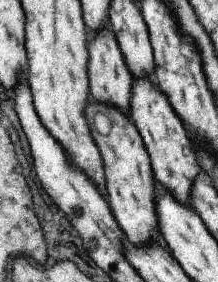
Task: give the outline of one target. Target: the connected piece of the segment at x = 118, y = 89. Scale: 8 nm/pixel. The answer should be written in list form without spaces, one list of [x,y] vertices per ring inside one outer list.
[[[108,25],[96,29],[92,35],[89,35],[86,41],[86,51],[88,53],[86,75],[90,98],[100,101],[100,103],[111,104],[118,111],[122,111],[122,115],[128,116],[130,87],[132,87],[133,78],[130,76],[122,53],[120,53],[114,33],[112,33]]]

